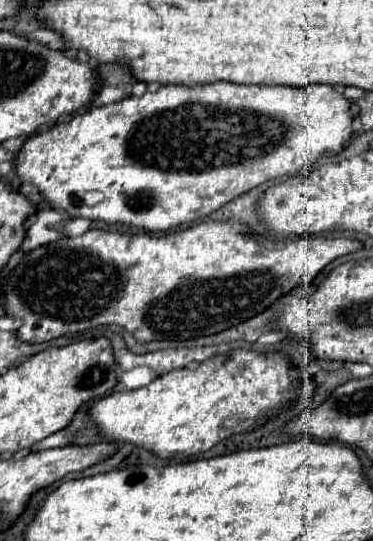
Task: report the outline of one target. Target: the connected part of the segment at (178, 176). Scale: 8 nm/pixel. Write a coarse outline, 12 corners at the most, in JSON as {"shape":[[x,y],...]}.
{"shape":[[330,84],[160,86],[32,136],[16,178],[166,232],[342,152]]}

